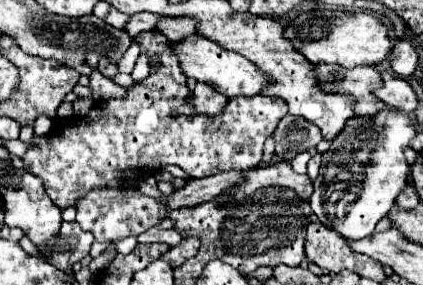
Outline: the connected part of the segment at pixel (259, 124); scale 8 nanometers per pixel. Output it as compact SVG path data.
M141 33L139 37L141 49L147 51L149 57L157 55L161 61L161 67L157 71L151 71L151 75L133 87L127 89L125 99L109 99L99 105L95 105L87 115L85 123L73 123L61 127L59 131L51 131L45 137L33 137L33 147L23 155L23 165L29 173L43 179L45 191L51 197L51 201L65 209L75 205L83 195L87 195L93 189L105 187L111 179L141 179L141 175L153 175L165 165L179 165L185 173L191 177L209 177L211 173L227 171L227 169L249 169L251 165L257 165L263 155L263 143L267 135L271 135L277 127L277 123L287 115L287 103L281 97L235 97L235 101L227 103L227 109L219 113L219 117L203 117L197 113L191 113L189 107L189 91L185 83L185 73L181 71L181 65L175 55L171 55L171 47L167 45L167 37L161 33Z

